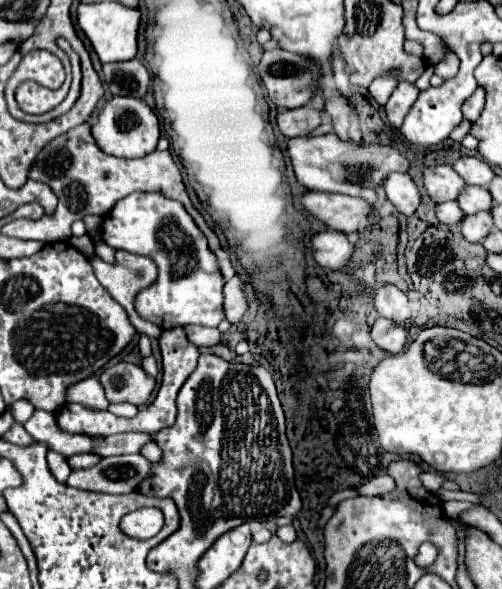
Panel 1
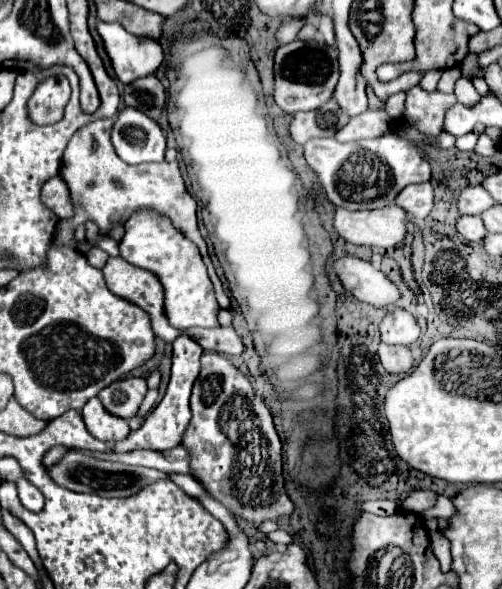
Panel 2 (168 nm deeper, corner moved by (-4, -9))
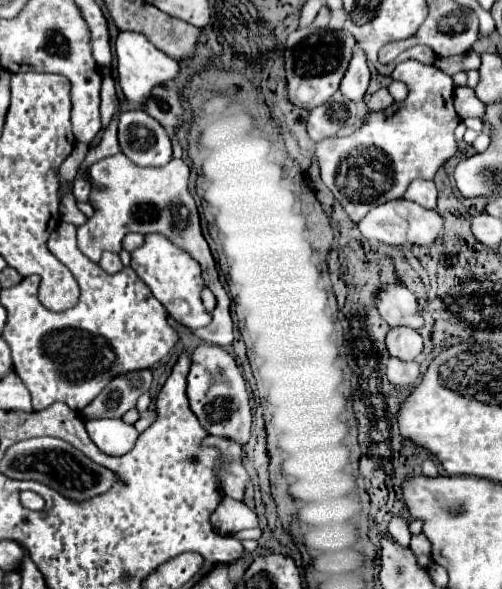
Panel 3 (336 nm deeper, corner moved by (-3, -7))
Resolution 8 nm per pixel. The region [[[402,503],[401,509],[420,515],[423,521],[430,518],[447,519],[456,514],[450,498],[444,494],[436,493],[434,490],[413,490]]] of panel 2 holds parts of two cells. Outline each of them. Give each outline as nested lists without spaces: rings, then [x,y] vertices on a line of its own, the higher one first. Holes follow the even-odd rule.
[[[413,490],[402,503],[401,509],[419,515],[436,504],[436,492],[434,490]]]
[[[436,493],[436,504],[419,515],[426,521],[430,518],[450,518],[456,514],[454,505],[448,496],[441,493]]]

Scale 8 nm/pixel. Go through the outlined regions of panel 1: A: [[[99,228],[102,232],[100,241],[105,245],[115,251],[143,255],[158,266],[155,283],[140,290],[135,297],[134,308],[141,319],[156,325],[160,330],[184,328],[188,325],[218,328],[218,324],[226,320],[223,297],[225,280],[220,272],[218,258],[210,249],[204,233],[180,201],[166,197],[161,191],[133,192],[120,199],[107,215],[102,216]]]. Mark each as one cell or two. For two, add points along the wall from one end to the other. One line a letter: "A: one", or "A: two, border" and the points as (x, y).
A: one

